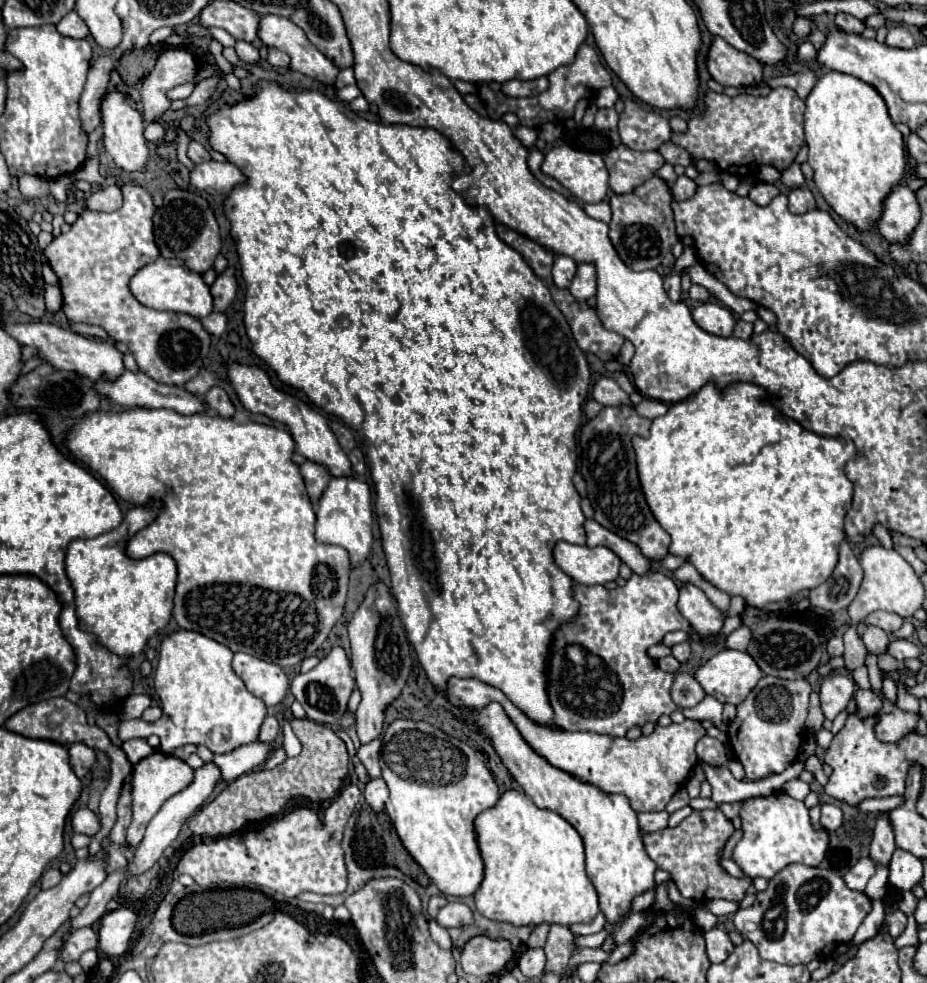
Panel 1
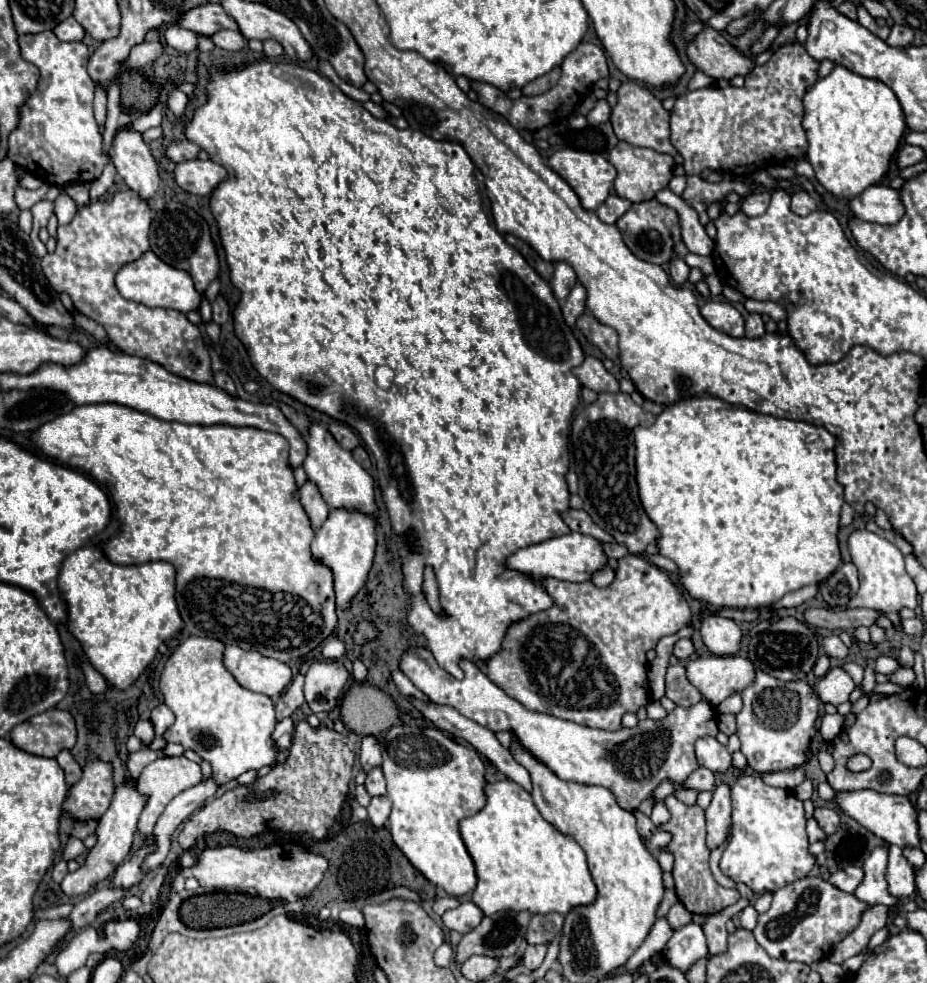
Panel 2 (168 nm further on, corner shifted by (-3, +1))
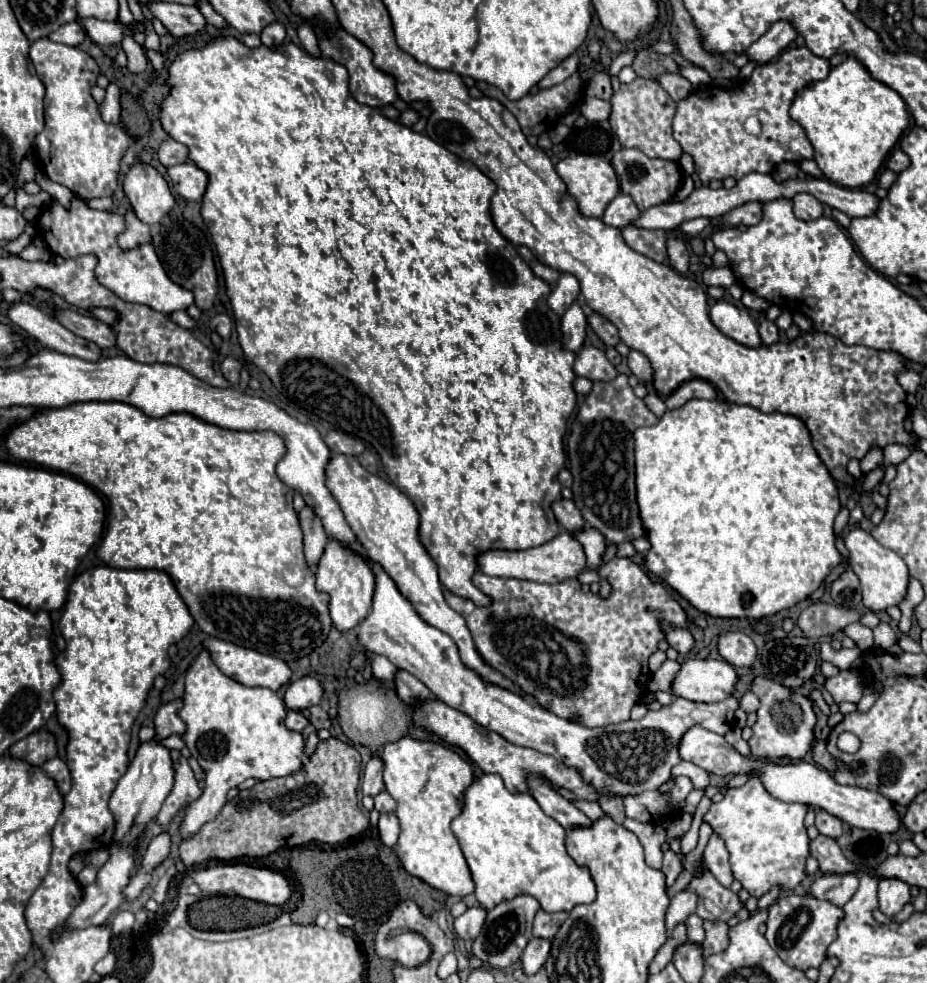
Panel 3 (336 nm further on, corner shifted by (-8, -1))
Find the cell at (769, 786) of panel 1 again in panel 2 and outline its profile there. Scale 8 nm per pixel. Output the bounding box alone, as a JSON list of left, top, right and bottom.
[705,785,731,851]

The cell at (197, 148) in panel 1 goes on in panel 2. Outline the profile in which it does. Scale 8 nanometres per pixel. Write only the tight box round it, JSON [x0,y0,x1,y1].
[165,139,199,163]

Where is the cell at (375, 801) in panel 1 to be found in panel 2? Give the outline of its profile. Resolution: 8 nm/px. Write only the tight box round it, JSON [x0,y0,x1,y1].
[367,795,391,827]

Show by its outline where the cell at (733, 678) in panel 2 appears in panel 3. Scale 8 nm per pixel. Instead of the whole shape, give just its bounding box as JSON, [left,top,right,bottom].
[674,659,738,701]

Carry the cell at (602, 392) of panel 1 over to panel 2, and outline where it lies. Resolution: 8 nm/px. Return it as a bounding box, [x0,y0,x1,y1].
[573,357,619,393]

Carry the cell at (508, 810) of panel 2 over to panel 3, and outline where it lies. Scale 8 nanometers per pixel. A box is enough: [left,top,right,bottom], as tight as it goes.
[452,775,596,913]

